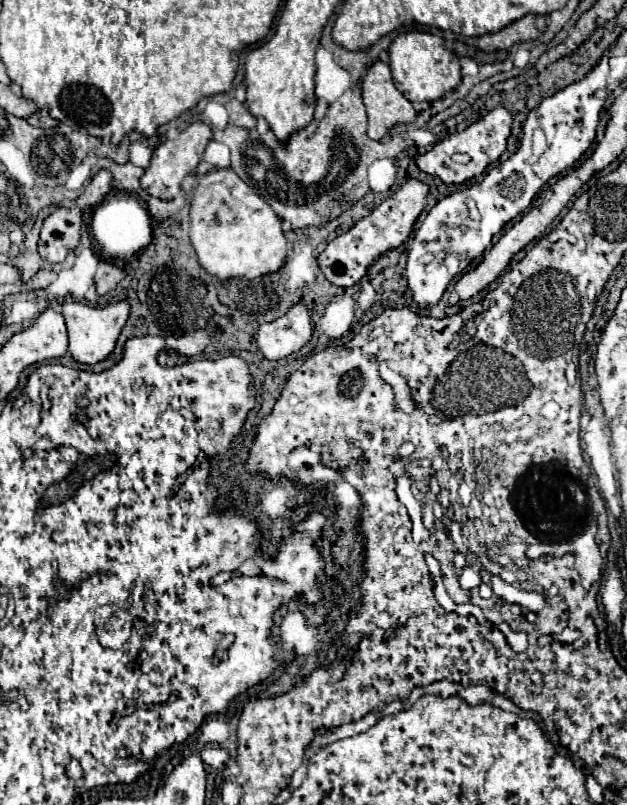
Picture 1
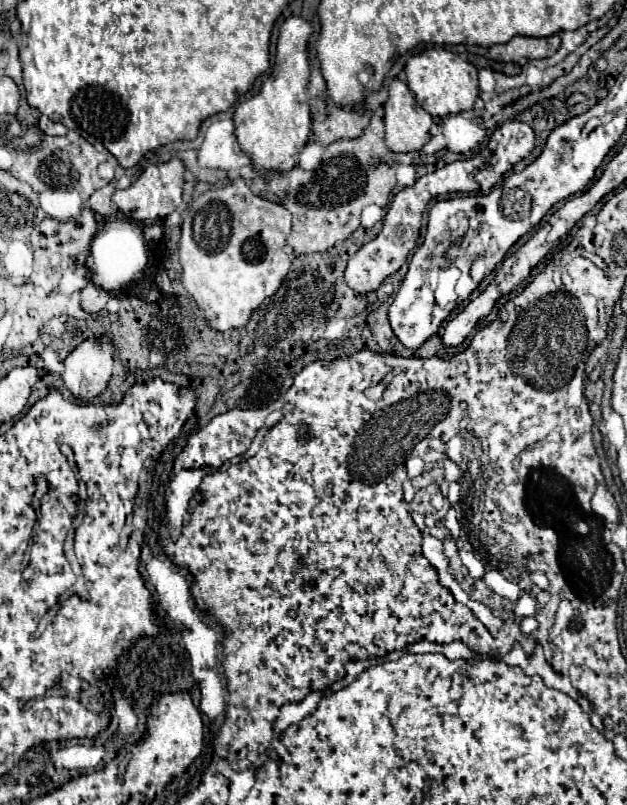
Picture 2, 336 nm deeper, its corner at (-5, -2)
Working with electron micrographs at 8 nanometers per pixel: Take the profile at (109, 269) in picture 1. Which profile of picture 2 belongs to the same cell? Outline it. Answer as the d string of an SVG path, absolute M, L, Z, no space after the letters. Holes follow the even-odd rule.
M89 282L83 290L81 290L81 308L89 314L93 312L101 312L107 304L107 300L111 298L109 292L105 292L103 288L97 288L93 282Z

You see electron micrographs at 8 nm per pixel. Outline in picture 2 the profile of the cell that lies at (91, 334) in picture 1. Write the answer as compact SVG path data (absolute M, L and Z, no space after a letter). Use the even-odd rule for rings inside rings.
M101 338L85 340L67 356L63 380L77 400L91 400L107 388L115 366L113 352L113 344Z

